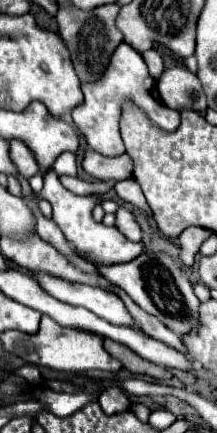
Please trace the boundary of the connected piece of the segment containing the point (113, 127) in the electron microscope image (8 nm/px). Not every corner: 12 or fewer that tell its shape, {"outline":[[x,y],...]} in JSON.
{"outline":[[127,43],[115,49],[85,101],[71,111],[87,145],[125,153],[119,119],[131,103],[163,131],[179,111],[163,105],[145,61]]}

